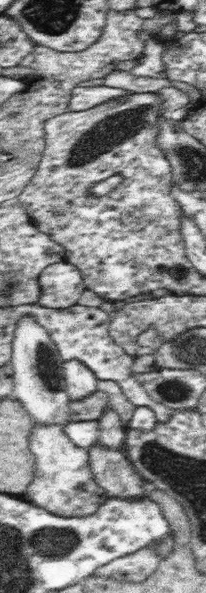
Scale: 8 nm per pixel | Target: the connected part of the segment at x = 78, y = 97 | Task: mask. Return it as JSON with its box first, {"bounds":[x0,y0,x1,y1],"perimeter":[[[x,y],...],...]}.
{"bounds":[69,86,135,112],"perimeter":[[[79,86],[71,94],[69,110],[71,112],[83,112],[83,110],[101,106],[103,102],[109,102],[109,100],[125,100],[127,96],[135,96],[135,94],[129,90],[123,90],[123,88],[109,88],[109,86],[85,88],[85,86]]]}

